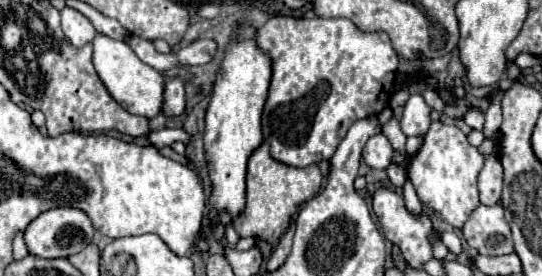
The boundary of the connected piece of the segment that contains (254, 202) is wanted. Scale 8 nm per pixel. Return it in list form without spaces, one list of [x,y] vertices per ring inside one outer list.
[[[263,143],[251,157],[247,169],[247,207],[235,219],[233,227],[239,237],[259,237],[267,243],[275,245],[279,237],[287,231],[291,217],[297,213],[301,203],[309,201],[321,189],[321,171],[317,165],[309,165],[305,169],[289,167],[277,163],[269,155],[269,145]]]

